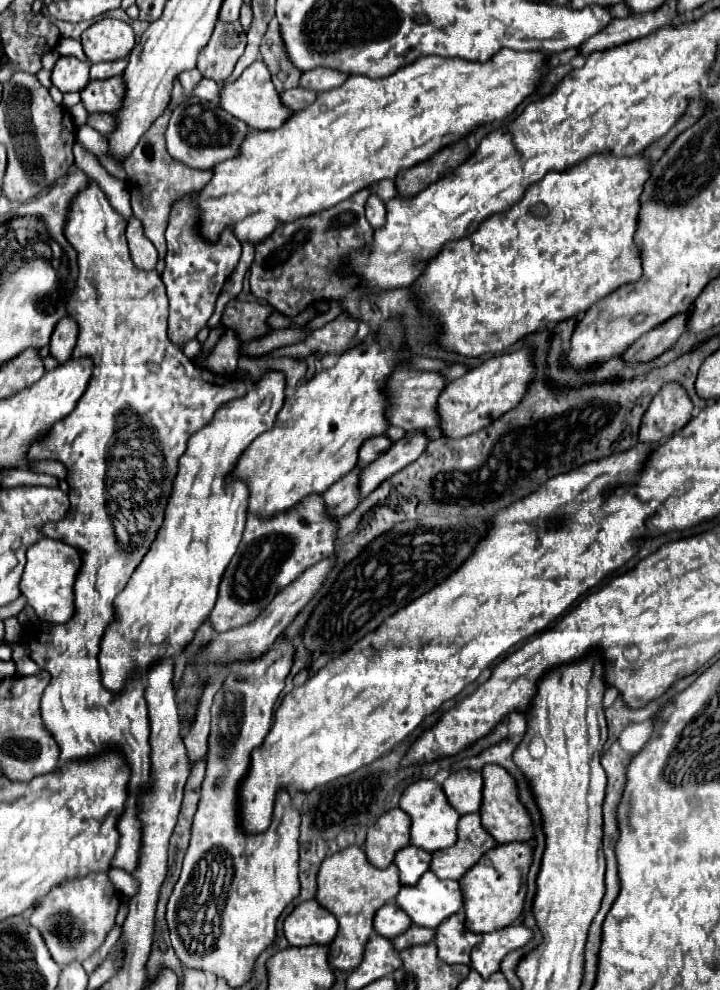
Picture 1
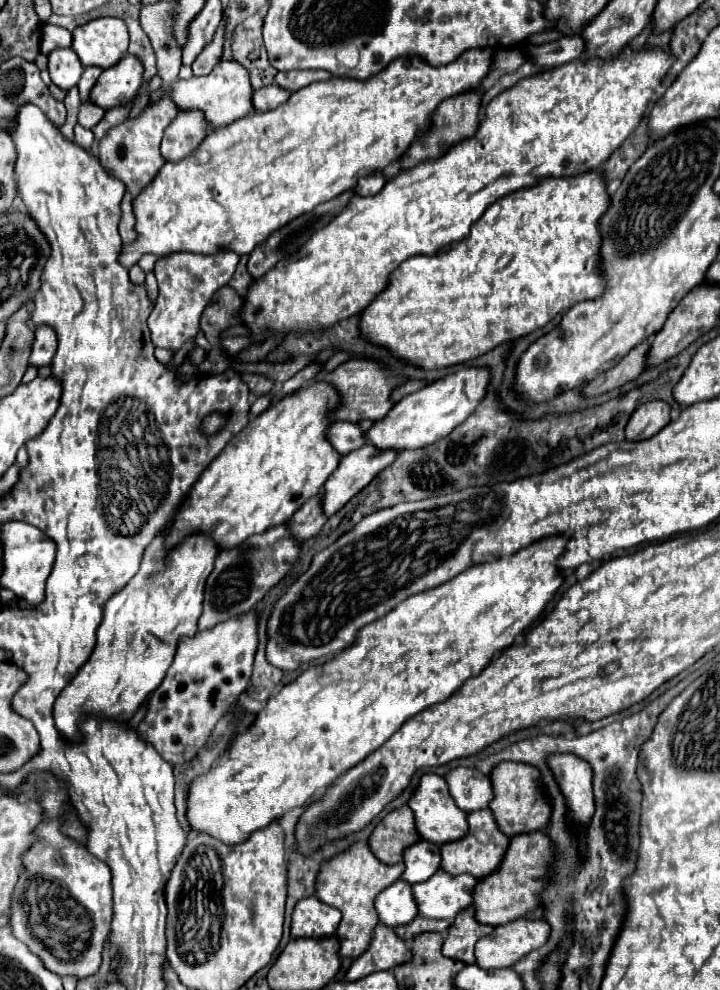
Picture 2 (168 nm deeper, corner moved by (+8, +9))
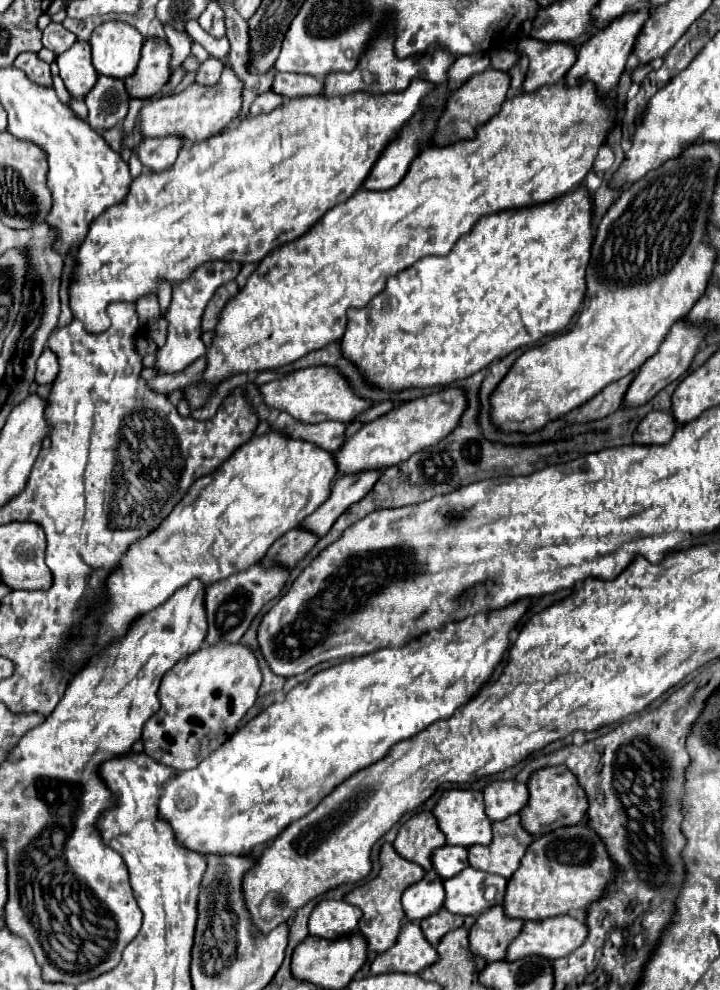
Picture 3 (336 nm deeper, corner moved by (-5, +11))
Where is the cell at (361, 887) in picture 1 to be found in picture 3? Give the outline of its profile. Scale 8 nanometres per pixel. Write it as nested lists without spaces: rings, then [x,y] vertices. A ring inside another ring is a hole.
[[[385,842],[383,850],[379,854],[381,860],[381,872],[377,878],[373,878],[371,882],[353,888],[345,900],[353,906],[359,906],[363,910],[363,918],[359,922],[359,930],[365,934],[367,942],[369,942],[369,950],[373,952],[385,952],[389,950],[401,930],[401,924],[405,920],[405,912],[401,906],[401,894],[415,882],[419,882],[425,876],[425,870],[421,866],[417,866],[415,862],[409,862],[405,858],[401,858],[397,854],[397,850],[393,848],[393,844]]]

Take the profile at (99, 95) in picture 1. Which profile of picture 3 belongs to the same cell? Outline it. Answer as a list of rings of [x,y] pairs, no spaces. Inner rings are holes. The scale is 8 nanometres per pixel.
[[[147,38],[141,52],[139,68],[125,80],[127,92],[133,98],[153,98],[171,78],[171,46],[163,38]]]

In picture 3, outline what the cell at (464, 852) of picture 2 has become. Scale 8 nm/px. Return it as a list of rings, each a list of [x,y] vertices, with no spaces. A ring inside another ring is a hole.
[[[509,816],[501,822],[493,822],[493,842],[489,846],[469,848],[469,862],[473,868],[511,878],[519,868],[519,862],[533,842],[533,836],[521,826],[521,818]]]

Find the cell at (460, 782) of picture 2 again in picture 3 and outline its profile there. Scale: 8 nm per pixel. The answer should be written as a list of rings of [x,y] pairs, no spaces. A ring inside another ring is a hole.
[[[495,780],[485,790],[485,812],[491,820],[505,820],[519,814],[527,802],[527,786],[517,780]]]

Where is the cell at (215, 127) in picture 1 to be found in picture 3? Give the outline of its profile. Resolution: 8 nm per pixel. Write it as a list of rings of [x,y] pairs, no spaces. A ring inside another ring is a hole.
[[[177,136],[145,138],[135,146],[135,154],[147,170],[163,172],[173,166],[173,160],[177,158],[177,152],[181,146],[183,146],[183,140]]]

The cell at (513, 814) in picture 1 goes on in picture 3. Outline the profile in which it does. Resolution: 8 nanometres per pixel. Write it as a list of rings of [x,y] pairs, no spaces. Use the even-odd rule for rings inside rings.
[[[551,766],[551,768],[537,770],[529,778],[527,786],[529,786],[529,802],[525,804],[525,808],[521,810],[519,816],[521,816],[521,826],[533,836],[553,832],[561,826],[573,826],[587,812],[585,790],[577,784],[577,778],[565,766]]]

